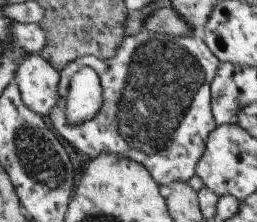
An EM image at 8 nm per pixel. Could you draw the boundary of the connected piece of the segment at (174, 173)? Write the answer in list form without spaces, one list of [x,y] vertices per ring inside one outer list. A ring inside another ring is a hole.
[[[143,28],[139,34],[126,36],[115,50],[115,56],[111,58],[84,55],[71,60],[60,71],[60,80],[57,84],[59,100],[47,116],[50,116],[53,128],[57,129],[71,146],[89,156],[90,159],[97,158],[103,152],[119,154],[145,166],[158,185],[169,186],[179,180],[189,183],[191,177],[196,174],[197,164],[205,152],[207,136],[218,126],[211,114],[210,87],[217,76],[220,64],[205,45],[204,40],[197,38],[195,34],[170,36]],[[83,66],[89,66],[97,72],[104,103],[91,120],[79,126],[71,126],[65,116],[65,96],[69,92],[71,76],[79,72]]]

